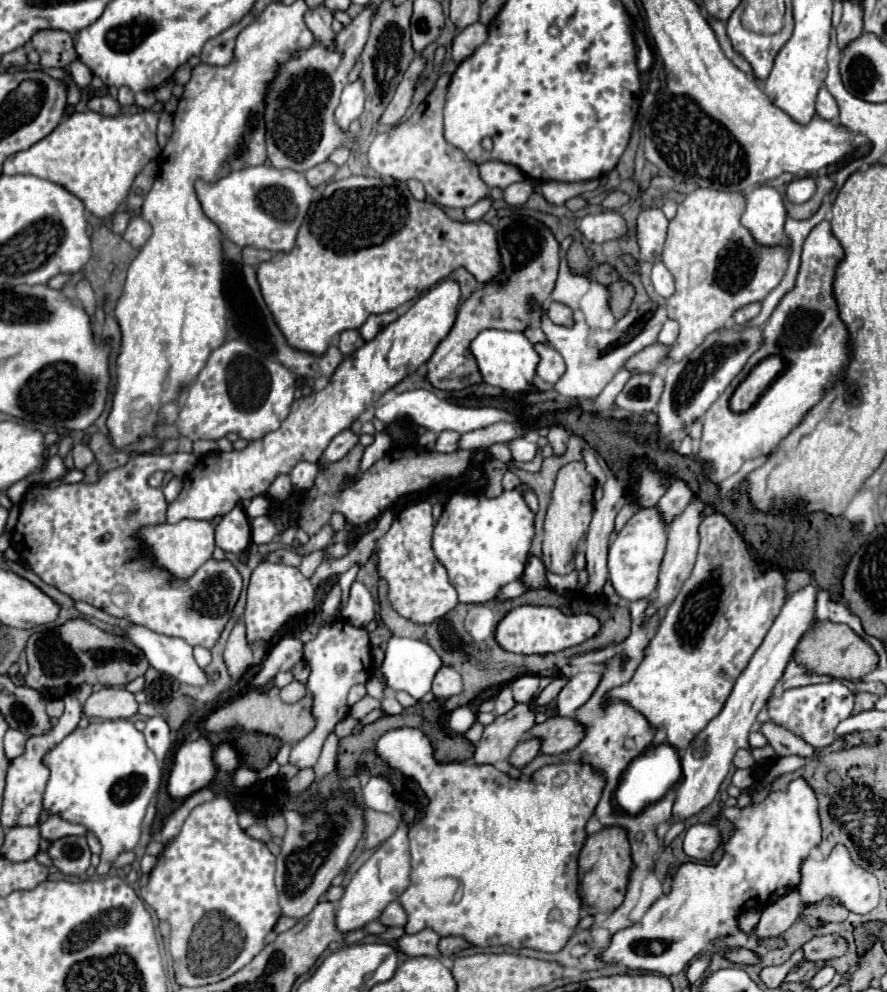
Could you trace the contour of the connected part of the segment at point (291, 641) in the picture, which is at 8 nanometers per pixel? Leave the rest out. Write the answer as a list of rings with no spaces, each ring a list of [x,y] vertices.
[[[287,633],[283,635],[267,653],[267,659],[261,667],[261,671],[255,675],[253,685],[265,687],[269,679],[273,679],[279,671],[291,671],[291,667],[303,657],[303,641],[299,635]]]

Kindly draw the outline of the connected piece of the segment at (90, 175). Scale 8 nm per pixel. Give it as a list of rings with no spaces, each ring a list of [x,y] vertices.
[[[95,111],[73,113],[65,121],[61,121],[51,135],[47,135],[45,139],[41,139],[33,147],[11,155],[3,165],[3,175],[19,175],[21,173],[21,175],[35,175],[41,179],[49,179],[53,183],[63,185],[73,195],[77,195],[93,215],[109,217],[125,201],[125,197],[133,185],[135,175],[151,159],[155,159],[159,155],[157,139],[155,139],[157,119],[159,117],[155,113],[149,113],[149,111],[121,114],[117,117],[107,117],[107,115],[101,115]]]

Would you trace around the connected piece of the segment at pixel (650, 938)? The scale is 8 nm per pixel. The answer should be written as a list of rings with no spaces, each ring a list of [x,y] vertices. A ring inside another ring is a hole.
[[[803,777],[789,783],[785,791],[773,791],[761,803],[749,803],[747,807],[725,807],[725,817],[731,821],[733,831],[723,843],[723,857],[715,865],[705,865],[699,861],[683,863],[675,877],[671,891],[661,895],[641,921],[621,929],[613,935],[609,949],[601,955],[605,963],[621,963],[629,969],[655,971],[661,975],[681,973],[689,961],[707,949],[715,939],[731,935],[739,929],[739,915],[751,909],[763,911],[767,905],[775,903],[783,893],[791,891],[801,883],[801,865],[811,855],[811,849],[821,843],[821,823],[817,811],[815,791],[807,785]]]

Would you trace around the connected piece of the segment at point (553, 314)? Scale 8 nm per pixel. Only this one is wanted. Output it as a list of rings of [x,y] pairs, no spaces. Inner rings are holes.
[[[551,303],[549,309],[547,309],[549,317],[559,323],[559,325],[571,325],[571,309],[567,309],[565,305],[561,303]]]

